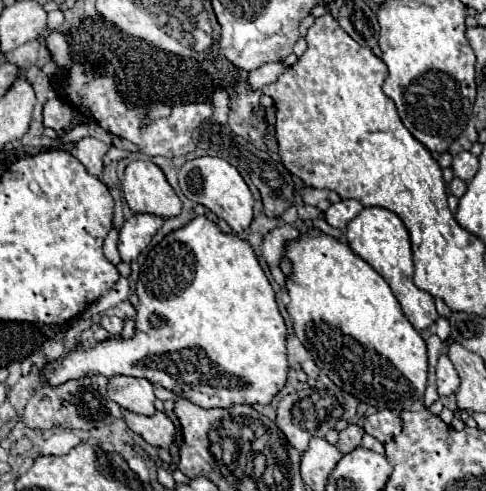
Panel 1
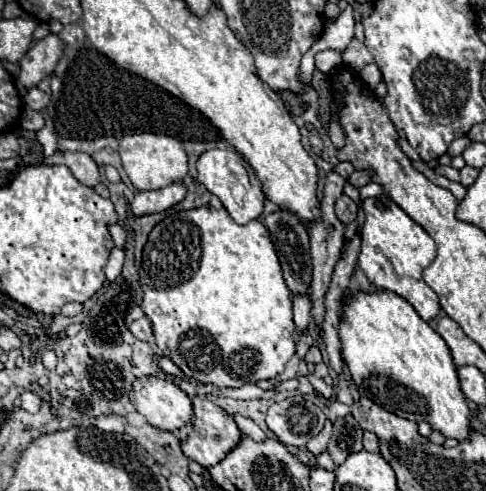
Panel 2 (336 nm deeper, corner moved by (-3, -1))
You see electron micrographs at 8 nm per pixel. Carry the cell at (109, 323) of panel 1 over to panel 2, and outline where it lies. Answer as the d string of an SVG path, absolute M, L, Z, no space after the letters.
M141 317L141 319L133 321L133 323L129 325L129 331L131 331L137 339L143 339L143 341L147 341L147 339L151 339L151 337L153 337L151 323L149 323L149 319L147 319L147 317Z

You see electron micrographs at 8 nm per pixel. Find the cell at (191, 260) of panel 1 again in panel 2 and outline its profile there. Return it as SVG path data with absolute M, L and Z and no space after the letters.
M199 207L191 211L181 211L177 215L171 215L163 219L159 225L153 227L149 233L149 241L143 249L143 265L139 269L139 283L143 287L143 303L141 309L149 317L155 343L161 349L165 357L169 357L189 379L197 379L201 383L211 383L217 387L243 387L245 383L257 383L265 379L277 377L283 369L285 363L295 355L295 323L291 317L291 291L287 289L283 275L281 275L281 265L275 253L275 247L269 239L269 233L261 221L251 221L247 225L237 225L231 215L225 209L213 209L213 207Z

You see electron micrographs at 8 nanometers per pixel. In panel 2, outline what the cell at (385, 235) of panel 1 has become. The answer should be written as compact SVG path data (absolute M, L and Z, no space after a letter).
M387 195L377 199L365 199L365 225L361 229L361 253L357 259L359 269L379 289L391 289L407 299L423 321L431 321L439 313L439 299L435 291L421 279L423 269L435 259L435 243L397 203Z

